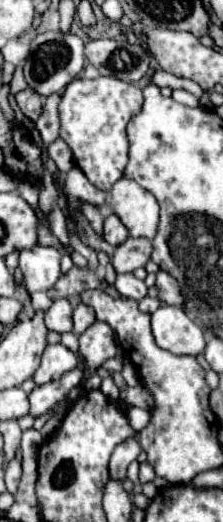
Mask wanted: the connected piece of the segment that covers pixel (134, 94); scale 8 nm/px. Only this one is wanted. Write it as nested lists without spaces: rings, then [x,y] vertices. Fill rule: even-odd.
[[[117,77],[75,79],[67,85],[61,105],[61,139],[67,141],[75,155],[75,165],[81,167],[85,177],[101,191],[109,191],[111,185],[123,177],[127,165],[127,121],[141,109],[143,95],[133,83],[119,81]]]

